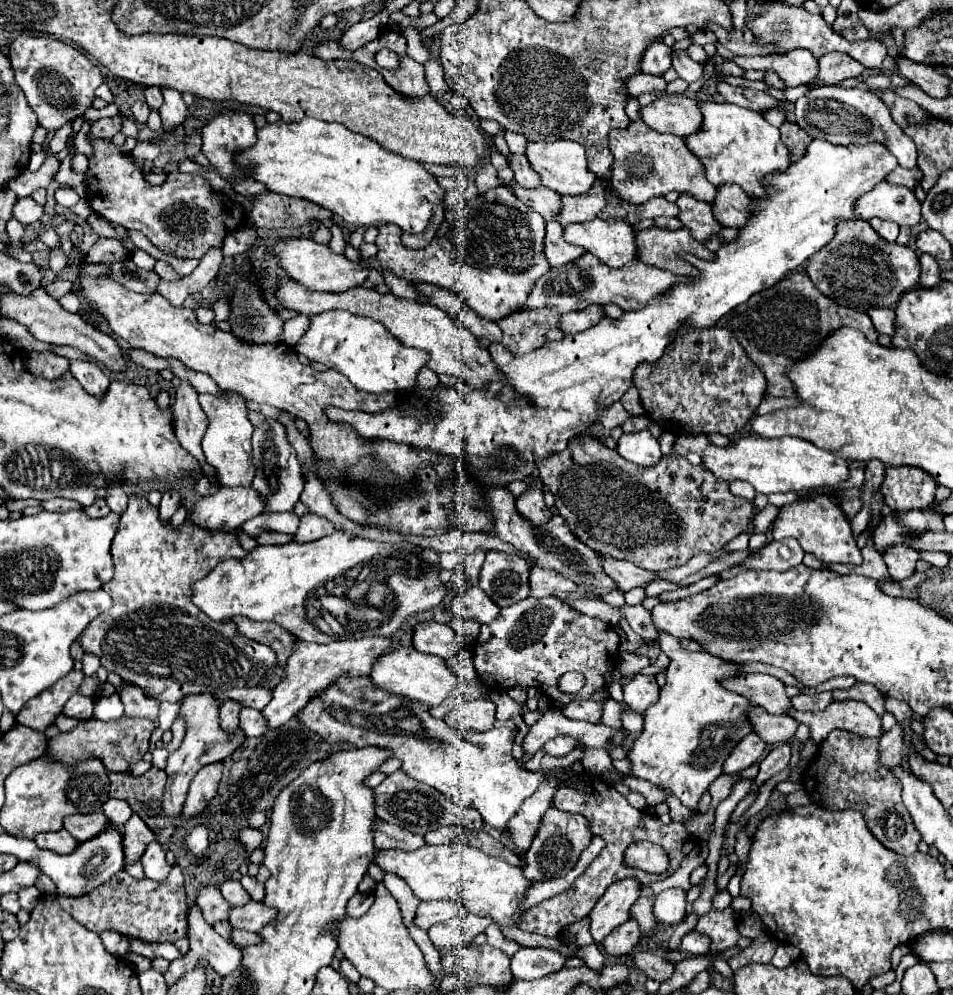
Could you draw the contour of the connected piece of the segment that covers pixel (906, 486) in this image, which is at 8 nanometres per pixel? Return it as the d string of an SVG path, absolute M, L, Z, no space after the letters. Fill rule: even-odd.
M911 466L885 468L885 480L881 484L881 492L885 504L895 512L907 510L925 510L931 502L935 502L935 480L923 470L915 470Z

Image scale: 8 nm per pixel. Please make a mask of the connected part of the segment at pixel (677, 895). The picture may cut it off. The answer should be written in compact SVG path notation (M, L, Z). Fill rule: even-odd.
M679 888L665 890L655 900L655 916L659 918L661 924L675 926L683 920L685 906L687 906L687 902L685 902L685 892L683 890L679 890Z

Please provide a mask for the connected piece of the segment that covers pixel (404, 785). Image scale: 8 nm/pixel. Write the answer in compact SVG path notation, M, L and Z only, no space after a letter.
M401 770L389 774L375 790L375 812L379 818L403 826L405 830L411 830L413 834L427 834L431 830L437 830L441 826L449 824L461 824L461 808L455 806L447 796L439 794L437 790L431 790L431 786L425 786L421 782L415 782L413 778L407 778Z

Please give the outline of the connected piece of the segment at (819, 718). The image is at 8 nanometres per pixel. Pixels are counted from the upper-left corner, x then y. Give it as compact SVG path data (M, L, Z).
M843 700L831 702L821 712L801 712L789 708L787 714L795 718L799 724L809 726L811 740L821 744L833 730L847 730L859 736L875 736L881 738L881 718L863 702L857 700Z

